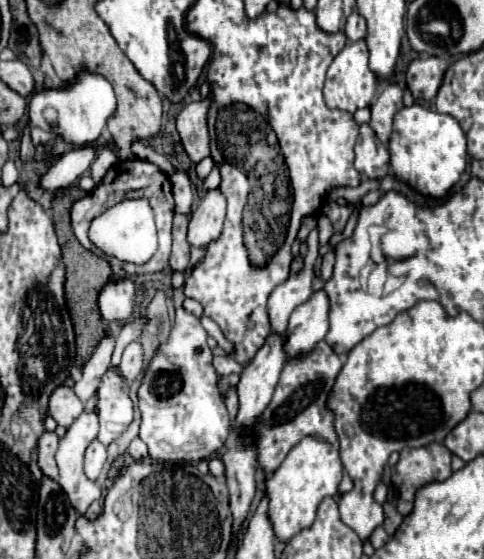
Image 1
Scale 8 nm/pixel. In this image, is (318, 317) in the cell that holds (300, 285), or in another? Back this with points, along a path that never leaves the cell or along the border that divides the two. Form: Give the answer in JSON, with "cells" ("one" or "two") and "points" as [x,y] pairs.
{"cells":"two","points":[[285,334],[290,315],[298,305],[307,301],[313,292]]}

